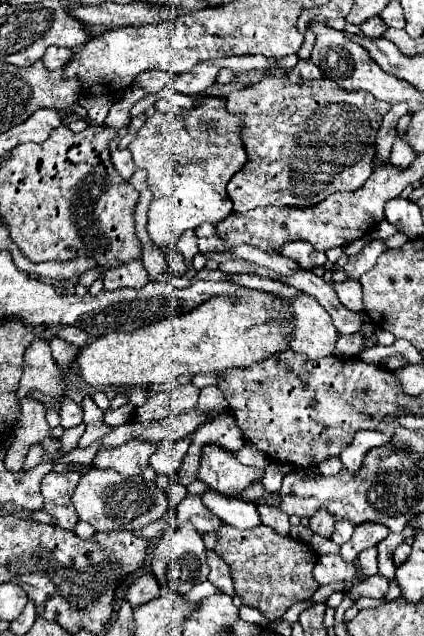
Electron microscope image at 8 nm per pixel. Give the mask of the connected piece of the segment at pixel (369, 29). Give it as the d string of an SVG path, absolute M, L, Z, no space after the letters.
M371 18L371 20L367 20L367 22L363 22L361 24L361 32L365 34L365 36L371 36L371 38L375 38L375 36L383 36L383 32L387 30L389 26L383 26L383 18Z

